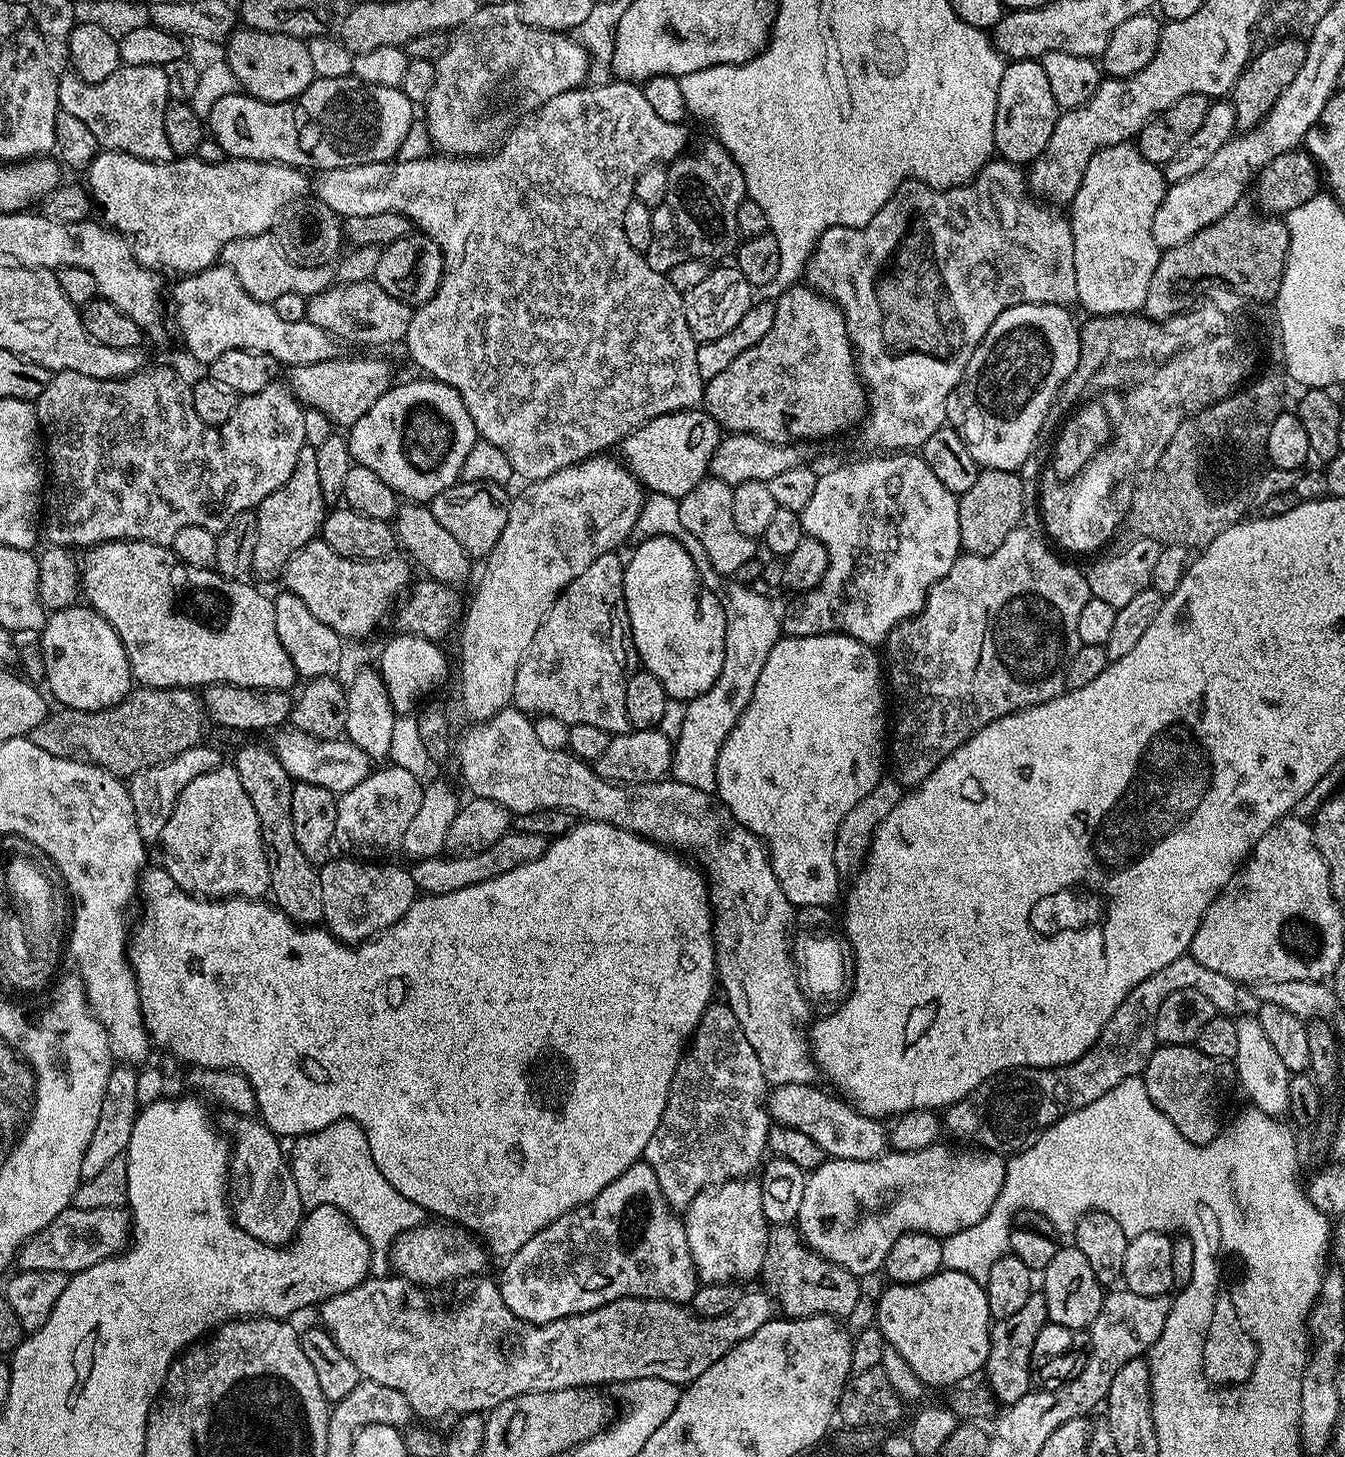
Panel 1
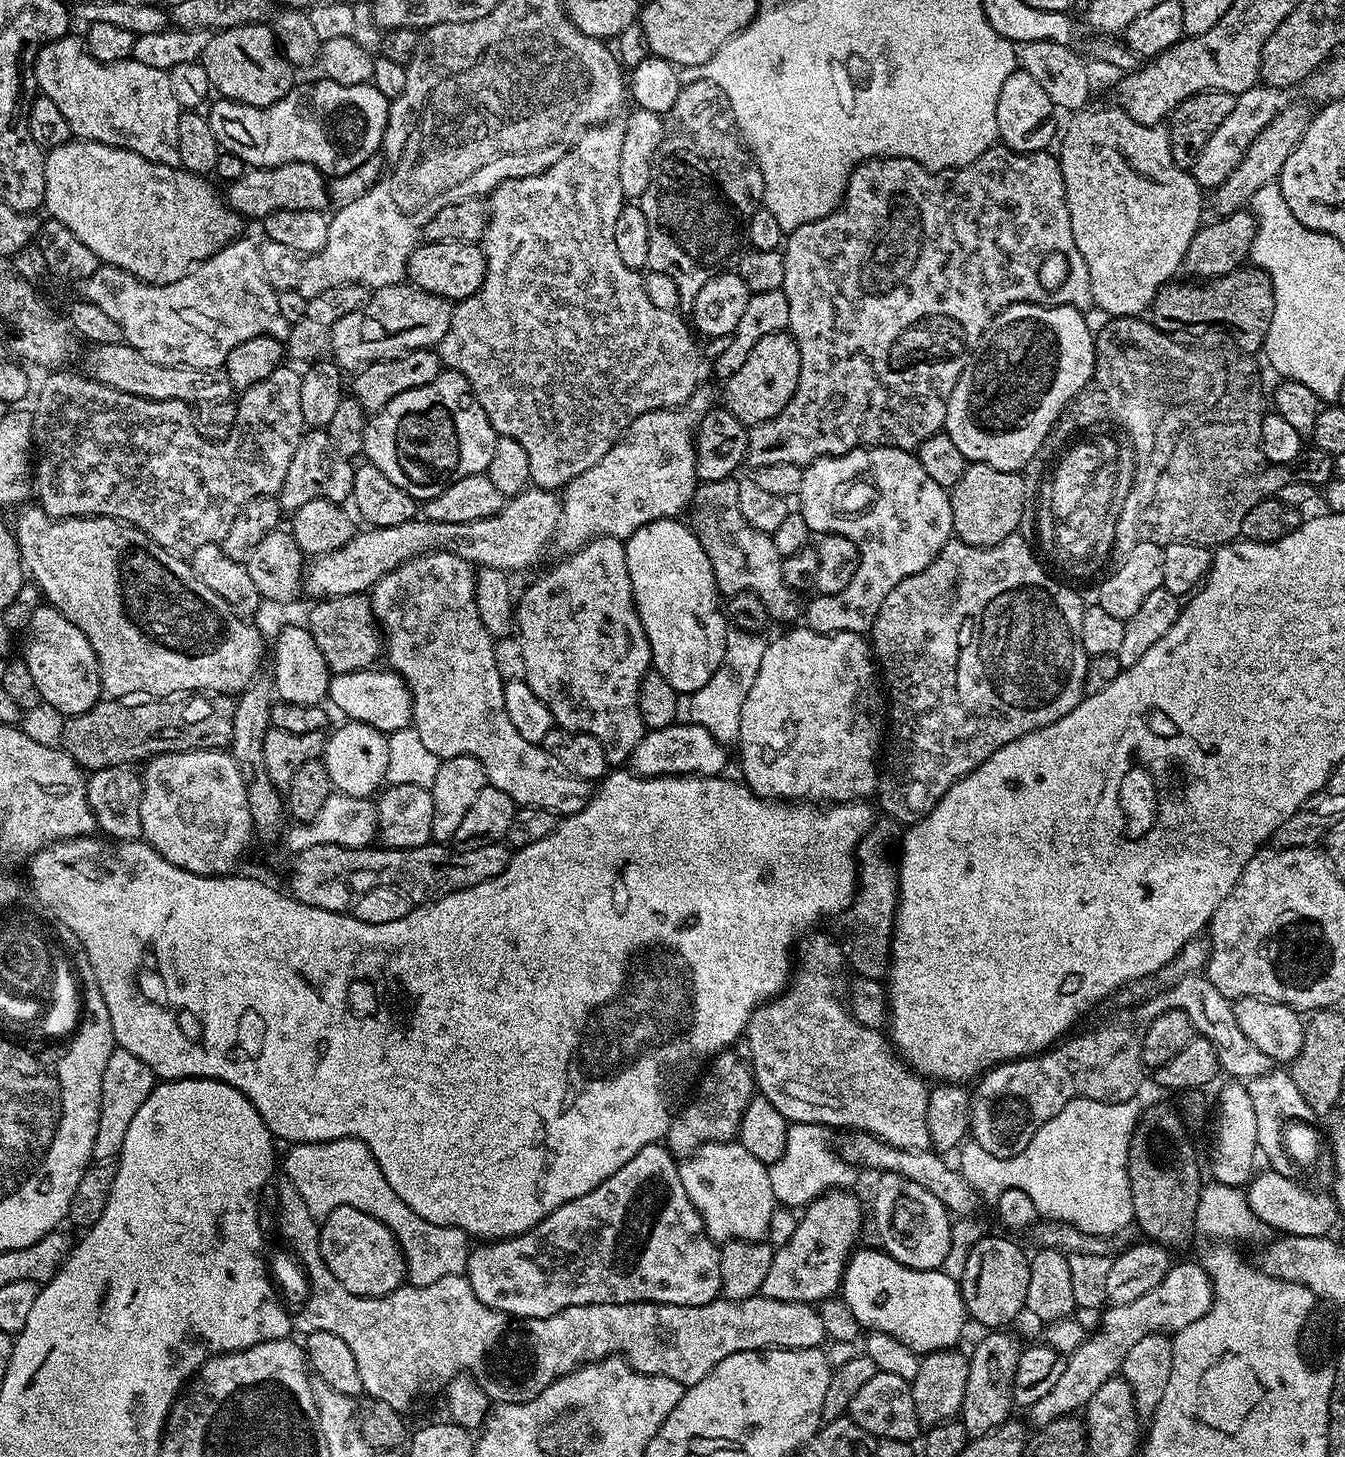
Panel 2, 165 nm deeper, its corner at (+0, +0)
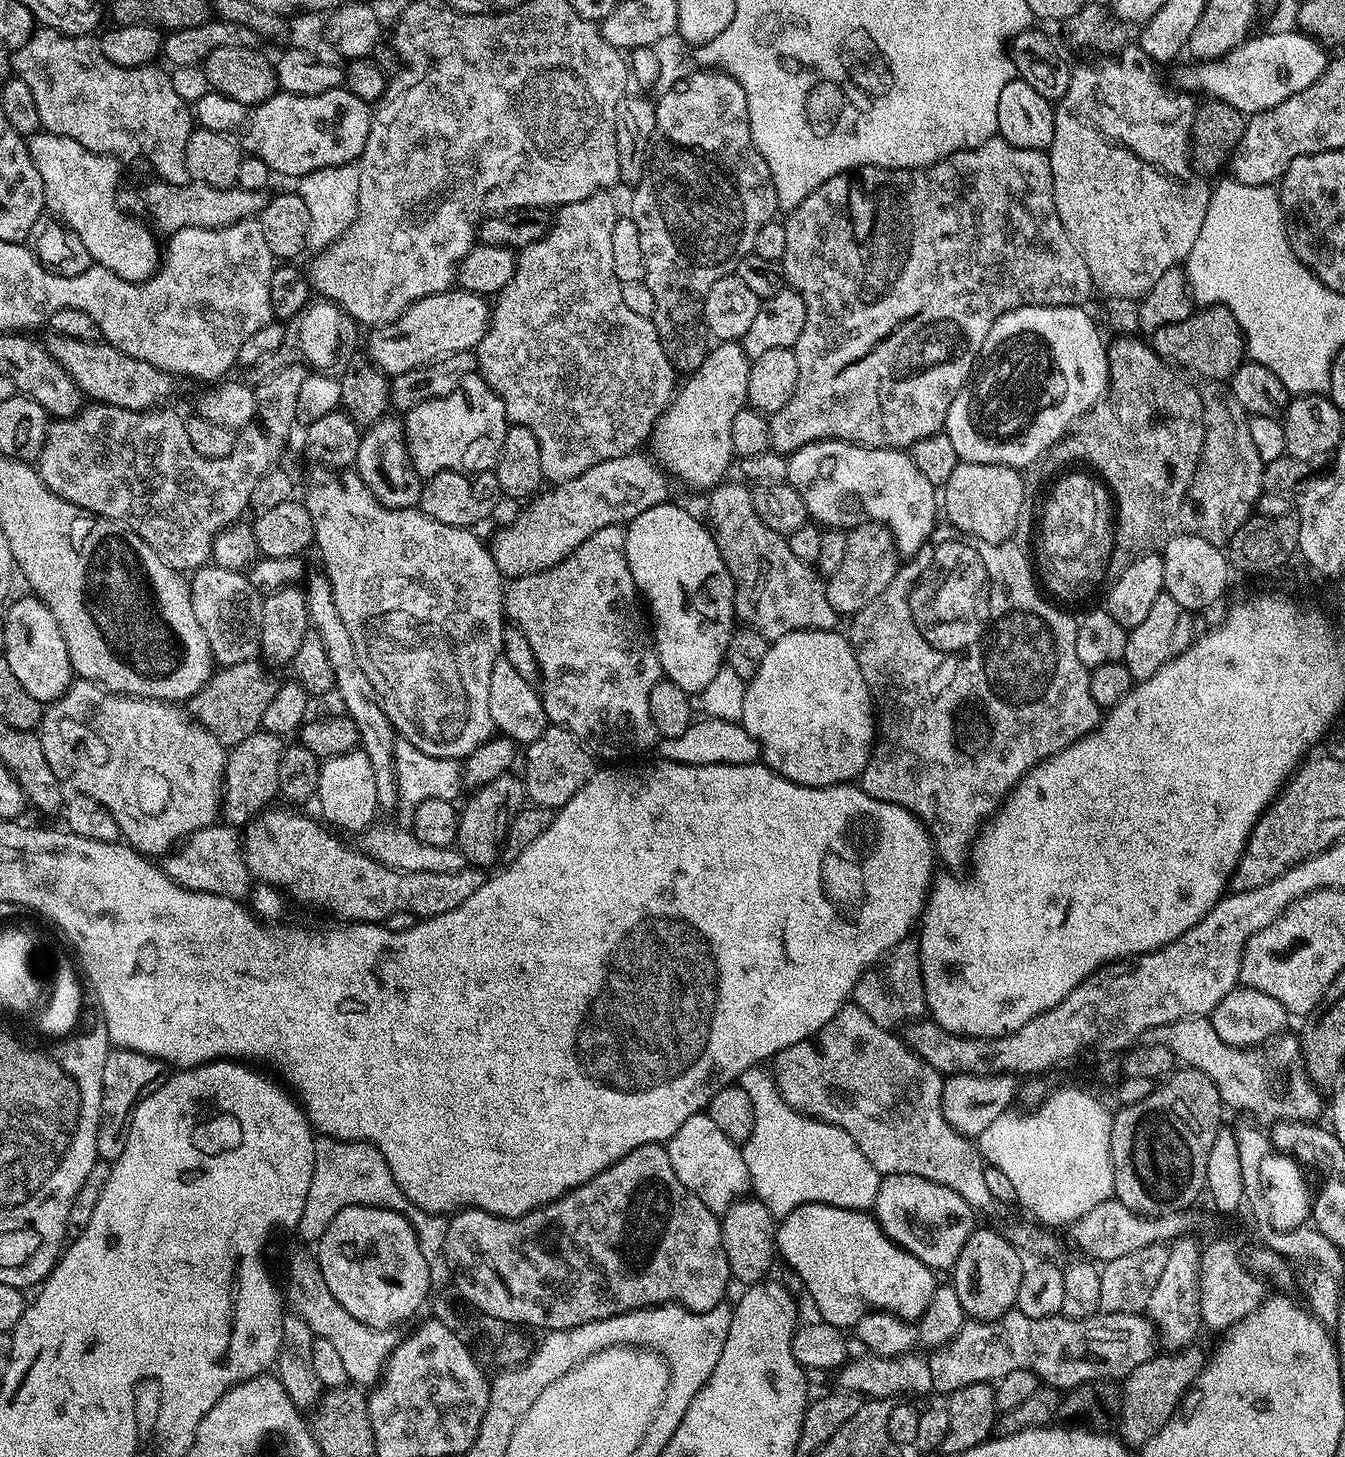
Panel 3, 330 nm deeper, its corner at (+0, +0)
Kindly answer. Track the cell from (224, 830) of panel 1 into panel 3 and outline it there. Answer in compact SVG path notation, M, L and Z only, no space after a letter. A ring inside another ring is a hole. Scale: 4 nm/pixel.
M76 678L57 700L53 700L51 704L45 707L44 716L40 720L38 735L41 740L42 751L46 754L46 761L49 762L50 769L54 770L54 774L60 783L68 788L69 786L72 787L73 793L94 798L94 802L98 802L103 808L110 810L114 822L118 822L121 837L137 852L149 858L163 857L199 828L207 828L217 823L224 786L226 748L225 745L218 742L218 738L214 738L214 734L210 734L210 730L206 730L201 724L196 723L179 703L167 700L143 700L140 696L117 694L108 691L107 688L100 687L93 680Z

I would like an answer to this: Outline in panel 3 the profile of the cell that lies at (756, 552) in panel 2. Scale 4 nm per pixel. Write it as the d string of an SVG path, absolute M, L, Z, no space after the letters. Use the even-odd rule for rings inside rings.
M721 482L707 493L708 496L708 516L706 515L706 523L708 531L711 532L714 542L718 546L718 554L722 554L722 562L726 562L726 570L730 570L730 578L734 582L734 606L736 607L737 617L745 625L756 629L758 634L765 637L769 642L782 638L791 632L831 632L837 627L838 614L834 610L834 606L830 606L830 598L826 598L826 590L824 589L825 581L822 579L815 567L806 562L801 562L799 558L794 558L794 553L790 551L788 545L788 537L778 534L774 530L770 530L770 526L766 526L766 522L762 522L762 518L758 518L758 514L752 505L752 488L747 483L739 482L740 484L728 484L729 482Z

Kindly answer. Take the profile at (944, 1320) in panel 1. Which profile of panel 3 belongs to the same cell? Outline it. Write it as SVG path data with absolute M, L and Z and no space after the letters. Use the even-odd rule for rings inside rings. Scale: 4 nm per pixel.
M799 1204L779 1221L776 1250L779 1259L784 1259L804 1283L813 1306L820 1311L819 1319L841 1330L855 1329L857 1322L873 1310L893 1312L903 1320L919 1321L922 1313L930 1306L930 1298L934 1298L934 1290L938 1286L937 1273L892 1241L880 1229L875 1215L868 1212L829 1204Z

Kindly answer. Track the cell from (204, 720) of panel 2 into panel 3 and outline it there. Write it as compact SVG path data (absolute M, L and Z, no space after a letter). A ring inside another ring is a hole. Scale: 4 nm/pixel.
M259 659L213 671L204 687L187 701L187 711L196 723L210 730L220 744L231 746L242 742L250 738L250 734L261 731L262 714L266 714L266 706L270 706L270 698L276 693L278 680L267 671L271 672Z

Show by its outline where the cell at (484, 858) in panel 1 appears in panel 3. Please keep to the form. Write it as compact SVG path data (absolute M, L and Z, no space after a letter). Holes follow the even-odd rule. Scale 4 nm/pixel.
M276 807L265 808L243 825L242 851L249 874L253 881L271 886L289 897L292 895L300 904L313 904L316 908L325 908L341 916L341 921L374 924L384 922L396 911L406 911L417 918L446 914L446 910L462 906L462 902L466 902L466 898L470 898L470 894L474 894L474 890L478 890L478 886L482 886L486 879L485 873L480 873L483 871L476 866L465 866L457 872L400 872L397 868L388 868L355 847L347 848L339 840L339 835L333 834L327 827L319 828L310 817L303 816L300 810Z

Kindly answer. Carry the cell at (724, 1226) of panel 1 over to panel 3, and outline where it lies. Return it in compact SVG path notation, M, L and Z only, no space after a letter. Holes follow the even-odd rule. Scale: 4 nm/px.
M706 1114L691 1116L678 1126L678 1134L674 1134L666 1142L670 1154L670 1166L674 1166L674 1174L678 1174L678 1182L702 1202L710 1211L722 1214L731 1204L736 1203L749 1191L748 1171L744 1161L744 1153L737 1144Z

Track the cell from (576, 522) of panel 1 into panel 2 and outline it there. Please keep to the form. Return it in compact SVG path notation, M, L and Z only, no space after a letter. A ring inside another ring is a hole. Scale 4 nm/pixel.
M698 390L679 408L659 408L634 418L620 441L610 446L590 470L582 470L578 478L564 485L555 547L571 554L603 536L625 541L650 522L679 517L698 487L694 433L709 407L707 394Z

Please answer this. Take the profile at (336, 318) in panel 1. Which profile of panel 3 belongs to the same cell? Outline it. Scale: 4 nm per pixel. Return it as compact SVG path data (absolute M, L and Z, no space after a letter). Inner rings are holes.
M463 290L439 292L433 296L422 298L418 302L414 302L394 322L373 327L369 331L372 333L368 336L366 355L389 378L398 374L406 374L406 370L414 370L423 364L430 364L442 356L476 349L486 334L489 319L490 304L485 297Z

